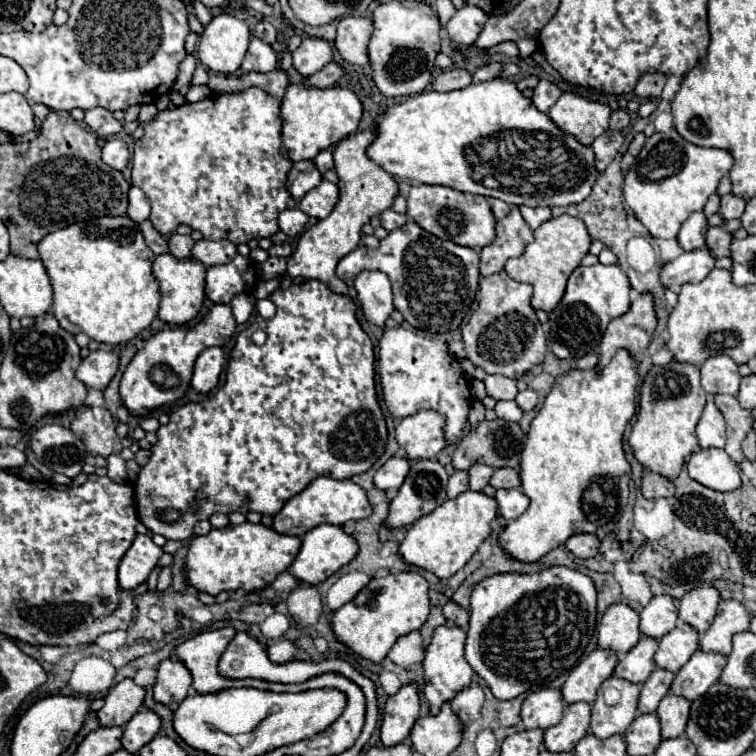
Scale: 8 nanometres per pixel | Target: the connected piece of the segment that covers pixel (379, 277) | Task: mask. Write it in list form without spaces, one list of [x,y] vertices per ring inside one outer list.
[[[379,270],[361,272],[355,278],[355,290],[365,320],[373,326],[383,326],[393,312],[393,292],[389,278]]]

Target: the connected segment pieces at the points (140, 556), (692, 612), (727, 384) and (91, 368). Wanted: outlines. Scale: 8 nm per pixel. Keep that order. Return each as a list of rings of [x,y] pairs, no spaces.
[[[137,536],[119,562],[119,586],[123,590],[133,590],[135,586],[147,582],[161,554],[163,550],[151,540],[151,536]]]
[[[699,586],[687,592],[679,602],[679,618],[703,634],[715,618],[719,592],[713,586]]]
[[[725,354],[713,356],[701,366],[701,386],[709,394],[737,394],[739,382],[737,364]]]
[[[95,350],[87,358],[81,360],[75,376],[87,388],[103,390],[111,382],[111,378],[115,376],[117,368],[119,368],[119,360],[117,360],[117,356],[113,352]]]

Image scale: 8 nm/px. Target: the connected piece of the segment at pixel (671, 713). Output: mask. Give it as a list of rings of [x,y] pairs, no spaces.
[[[667,694],[657,708],[659,724],[661,724],[661,736],[667,738],[677,738],[685,732],[685,724],[689,720],[689,702],[681,696]]]

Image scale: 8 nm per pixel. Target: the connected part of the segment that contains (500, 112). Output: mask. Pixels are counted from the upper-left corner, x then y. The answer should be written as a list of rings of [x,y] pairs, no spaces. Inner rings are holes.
[[[489,80],[489,82],[481,82],[481,84],[469,84],[467,88],[461,88],[461,90],[453,90],[453,92],[423,92],[423,94],[415,94],[415,96],[409,96],[405,102],[399,102],[399,104],[393,104],[393,106],[387,106],[379,116],[377,116],[377,124],[375,124],[375,130],[377,130],[377,136],[375,140],[369,144],[367,148],[367,156],[379,164],[385,172],[397,176],[399,180],[413,180],[413,182],[419,182],[419,184],[441,184],[441,186],[449,186],[449,188],[455,188],[455,190],[461,190],[461,192],[471,192],[471,194],[481,194],[481,196],[493,196],[493,198],[499,198],[507,204],[513,204],[513,206],[569,206],[569,204],[579,204],[583,202],[589,192],[591,192],[591,186],[595,182],[595,178],[599,176],[599,172],[595,170],[595,166],[591,164],[593,162],[593,150],[589,146],[581,146],[573,136],[561,132],[547,114],[539,112],[531,100],[527,100],[515,86],[515,82],[509,82],[509,80]]]

